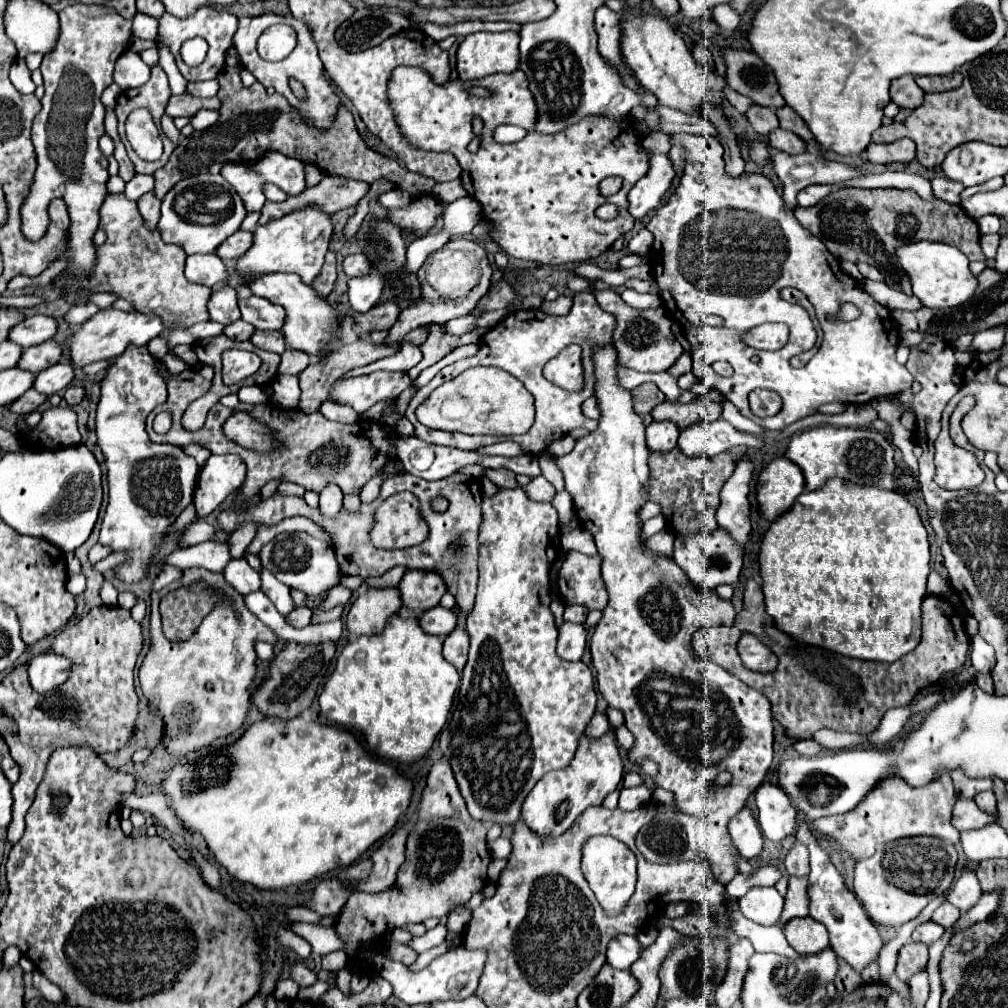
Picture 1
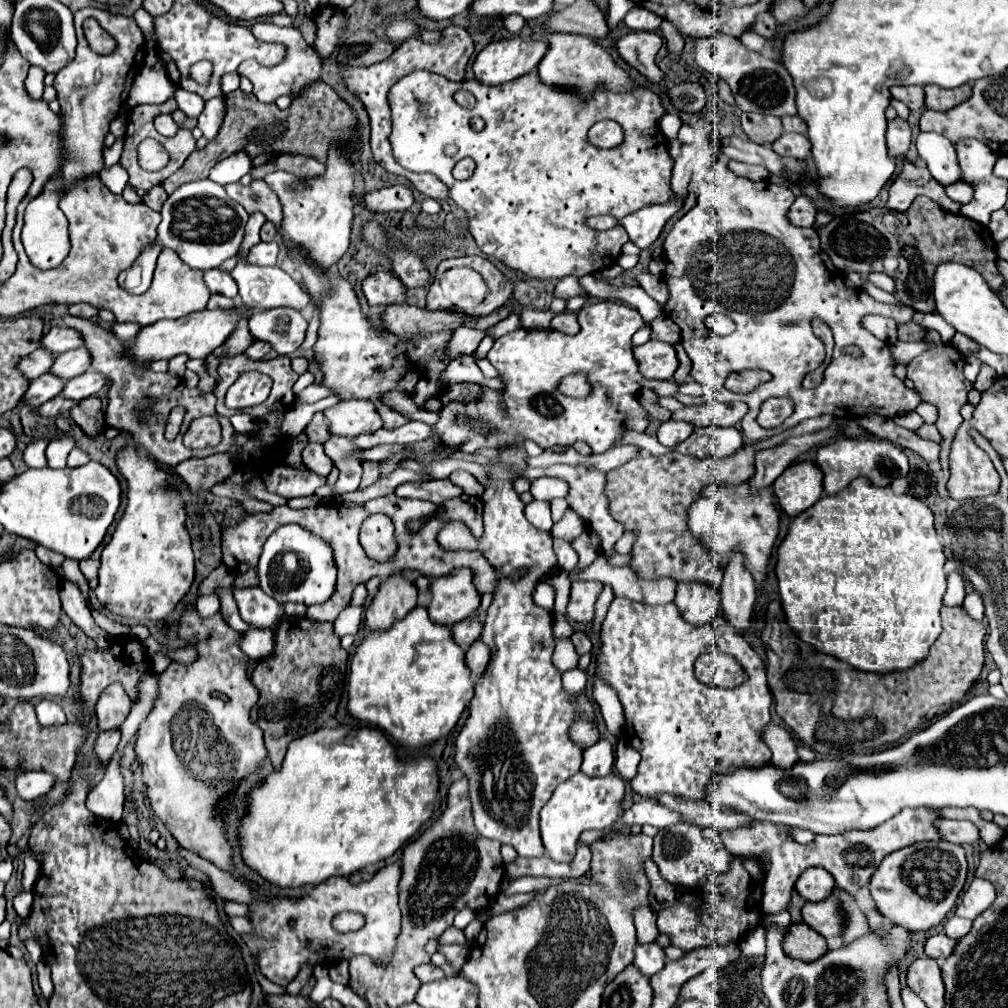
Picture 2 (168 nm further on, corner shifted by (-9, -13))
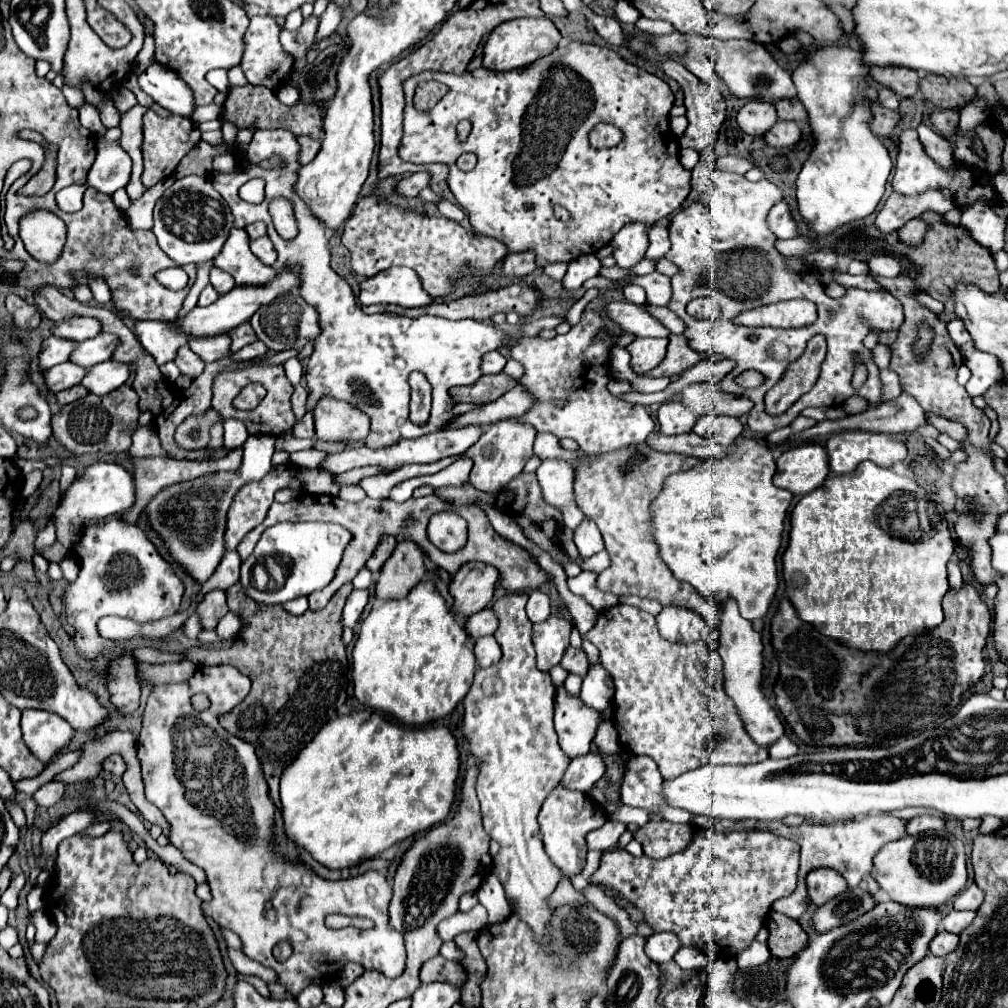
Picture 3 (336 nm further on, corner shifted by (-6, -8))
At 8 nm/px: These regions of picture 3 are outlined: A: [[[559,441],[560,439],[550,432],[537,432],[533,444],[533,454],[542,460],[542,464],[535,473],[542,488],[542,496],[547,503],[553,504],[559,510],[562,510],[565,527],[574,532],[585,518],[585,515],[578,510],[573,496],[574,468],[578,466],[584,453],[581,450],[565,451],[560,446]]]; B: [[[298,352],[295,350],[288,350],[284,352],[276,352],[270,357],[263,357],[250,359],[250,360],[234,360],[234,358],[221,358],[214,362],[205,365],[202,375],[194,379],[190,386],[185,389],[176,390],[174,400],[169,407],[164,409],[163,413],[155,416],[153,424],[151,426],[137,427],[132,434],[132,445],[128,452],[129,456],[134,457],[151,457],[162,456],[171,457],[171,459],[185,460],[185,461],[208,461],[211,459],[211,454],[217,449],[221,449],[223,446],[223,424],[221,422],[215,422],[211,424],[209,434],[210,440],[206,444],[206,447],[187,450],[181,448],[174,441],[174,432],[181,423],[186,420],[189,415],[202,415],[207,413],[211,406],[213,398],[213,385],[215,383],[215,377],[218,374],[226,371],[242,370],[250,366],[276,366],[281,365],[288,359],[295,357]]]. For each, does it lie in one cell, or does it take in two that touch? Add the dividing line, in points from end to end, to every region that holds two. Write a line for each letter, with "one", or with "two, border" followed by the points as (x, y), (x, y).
A: two, border (542, 460), (554, 457), (564, 458), (573, 468)
B: two, border (152, 425), (160, 447), (167, 455)

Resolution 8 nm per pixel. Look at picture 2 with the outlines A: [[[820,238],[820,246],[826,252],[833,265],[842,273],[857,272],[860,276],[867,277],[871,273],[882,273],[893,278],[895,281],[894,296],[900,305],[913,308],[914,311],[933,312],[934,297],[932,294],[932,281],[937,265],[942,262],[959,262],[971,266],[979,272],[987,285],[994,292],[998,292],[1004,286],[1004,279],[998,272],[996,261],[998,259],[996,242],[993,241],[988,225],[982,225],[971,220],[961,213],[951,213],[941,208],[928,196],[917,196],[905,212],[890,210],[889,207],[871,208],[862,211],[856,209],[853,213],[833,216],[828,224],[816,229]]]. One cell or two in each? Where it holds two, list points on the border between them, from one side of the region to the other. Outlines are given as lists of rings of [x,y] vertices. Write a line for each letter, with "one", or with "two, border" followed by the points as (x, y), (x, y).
A: one

